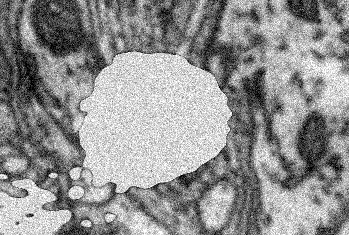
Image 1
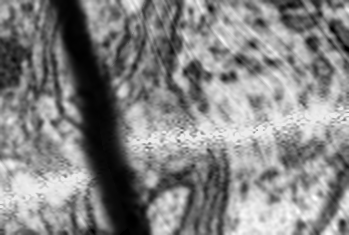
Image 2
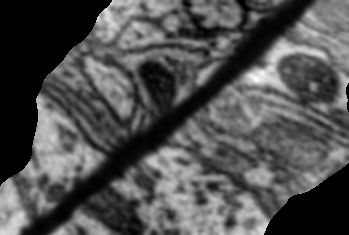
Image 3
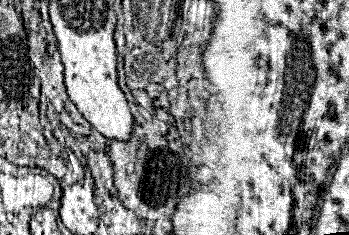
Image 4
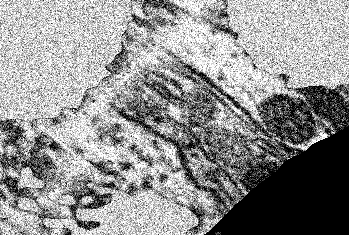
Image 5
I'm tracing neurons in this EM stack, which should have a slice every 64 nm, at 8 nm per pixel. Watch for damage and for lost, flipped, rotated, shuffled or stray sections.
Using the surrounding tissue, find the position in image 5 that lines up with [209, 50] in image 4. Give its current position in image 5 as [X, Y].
[171, 154]

